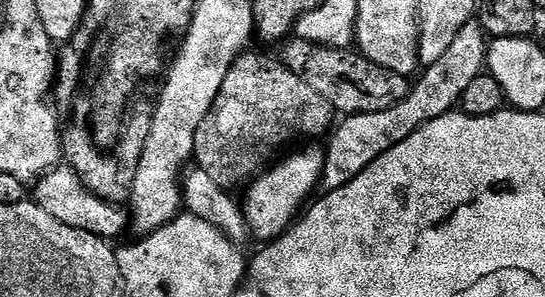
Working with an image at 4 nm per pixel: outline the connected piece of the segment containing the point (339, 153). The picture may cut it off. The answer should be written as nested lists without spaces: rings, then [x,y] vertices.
[[[472,19],[468,25],[457,31],[457,39],[437,63],[426,66],[418,74],[419,82],[416,80],[411,86],[411,94],[401,103],[389,107],[389,111],[377,111],[376,113],[353,113],[342,118],[343,121],[334,126],[330,134],[331,142],[325,145],[323,154],[323,180],[321,182],[324,190],[340,189],[345,187],[369,163],[373,163],[385,151],[389,151],[397,143],[409,139],[413,131],[417,131],[425,123],[437,119],[441,115],[452,112],[458,106],[461,95],[465,95],[465,87],[473,83],[479,74],[484,72],[487,63],[488,42],[482,25],[478,20]]]

